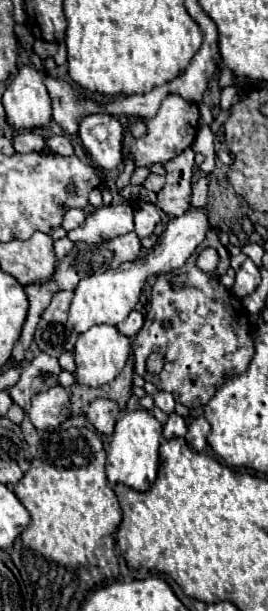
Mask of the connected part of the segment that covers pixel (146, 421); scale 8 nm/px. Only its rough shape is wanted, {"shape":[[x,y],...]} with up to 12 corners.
{"shape":[[123,411],[107,451],[107,479],[147,491],[159,465],[161,423]]}

